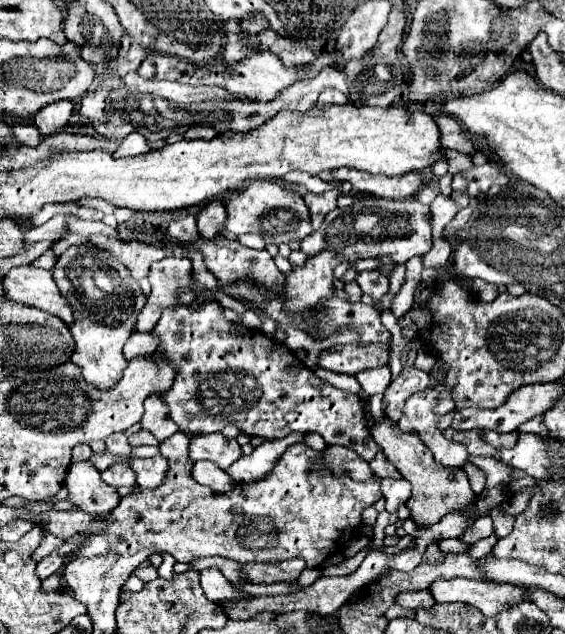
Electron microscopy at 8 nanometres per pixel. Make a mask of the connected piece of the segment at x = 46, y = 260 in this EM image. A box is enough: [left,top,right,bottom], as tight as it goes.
[33,248,57,270]

